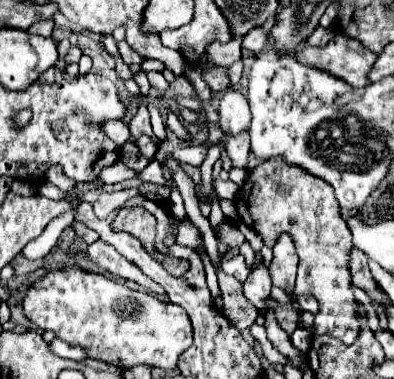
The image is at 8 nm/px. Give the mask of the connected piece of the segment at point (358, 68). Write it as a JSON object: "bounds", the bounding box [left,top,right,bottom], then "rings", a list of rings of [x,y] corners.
{"bounds":[298,28,376,88],"rings":[[[340,28],[334,30],[334,38],[326,46],[300,46],[298,60],[310,66],[328,70],[330,74],[346,80],[348,84],[362,88],[368,86],[368,72],[376,62],[372,50],[360,46],[356,38],[344,38]]]}

